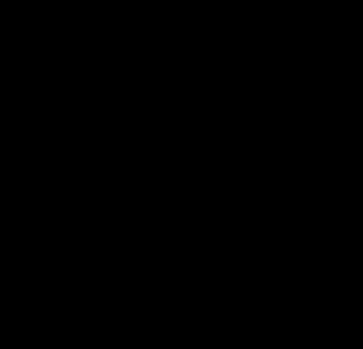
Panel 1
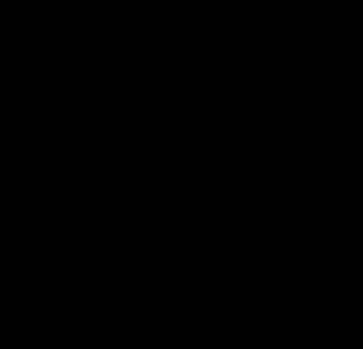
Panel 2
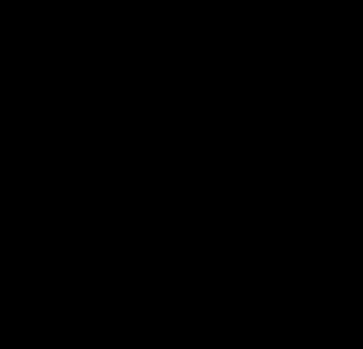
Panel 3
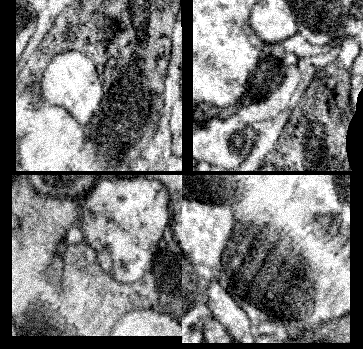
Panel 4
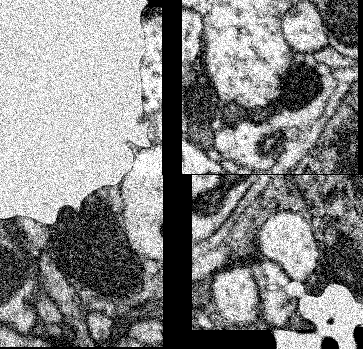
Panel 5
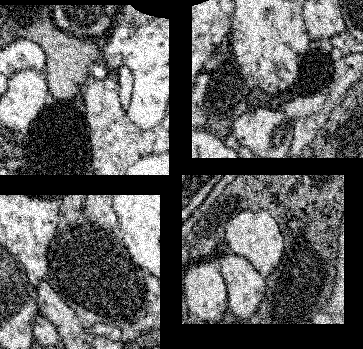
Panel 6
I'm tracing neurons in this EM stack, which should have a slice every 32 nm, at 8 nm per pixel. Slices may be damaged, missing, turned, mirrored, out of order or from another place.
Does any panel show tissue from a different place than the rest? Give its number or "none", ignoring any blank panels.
none

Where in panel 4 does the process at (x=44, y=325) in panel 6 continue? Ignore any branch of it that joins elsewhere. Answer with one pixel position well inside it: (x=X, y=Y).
(x=215, y=334)

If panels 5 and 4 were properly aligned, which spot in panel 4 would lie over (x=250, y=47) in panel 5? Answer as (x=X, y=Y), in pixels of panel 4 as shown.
(x=219, y=45)

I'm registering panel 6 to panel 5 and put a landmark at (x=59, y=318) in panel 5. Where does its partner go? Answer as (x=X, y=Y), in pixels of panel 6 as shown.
(x=57, y=341)

